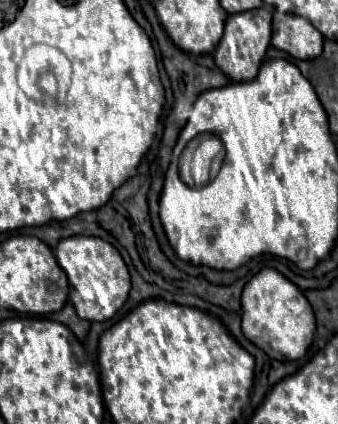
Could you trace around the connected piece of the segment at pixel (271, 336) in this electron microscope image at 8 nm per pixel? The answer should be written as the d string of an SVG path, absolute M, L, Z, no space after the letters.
M266 268L244 286L242 332L252 344L256 344L268 356L280 362L292 362L302 358L312 344L314 330L316 330L316 318L308 300L280 272Z

